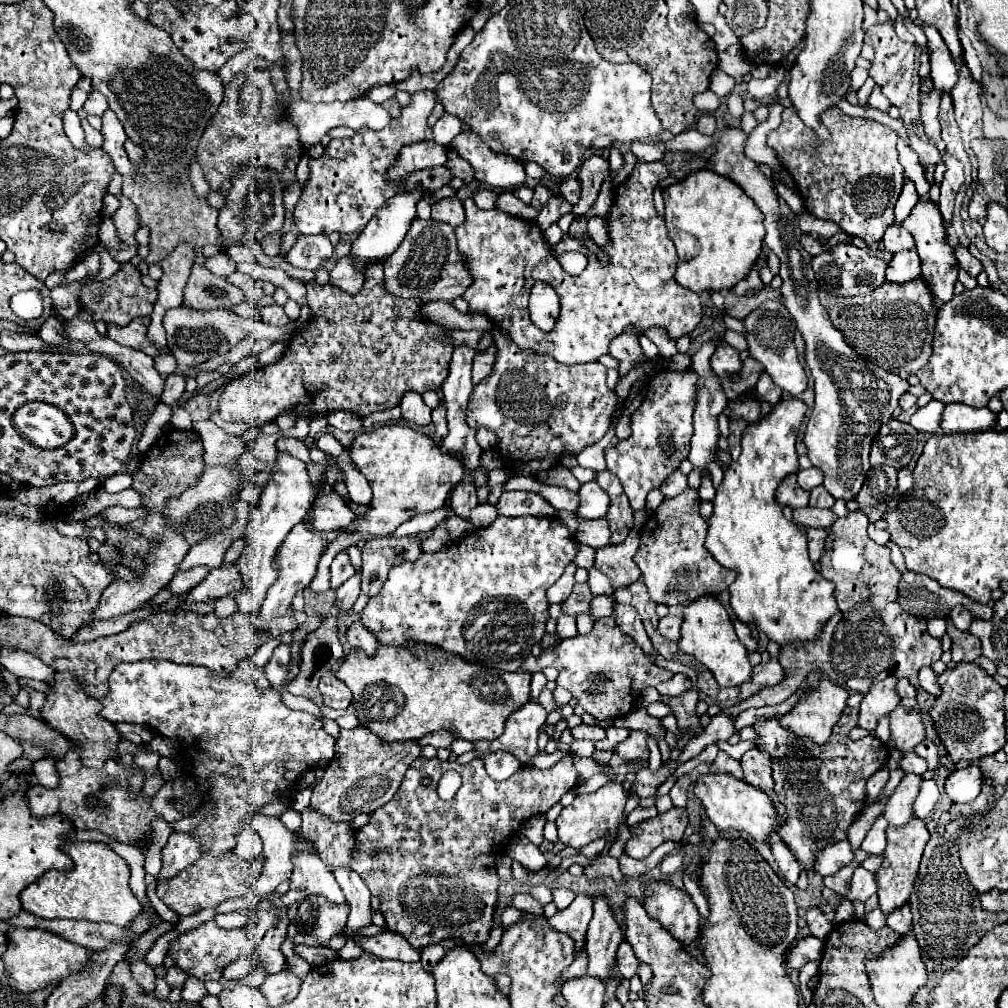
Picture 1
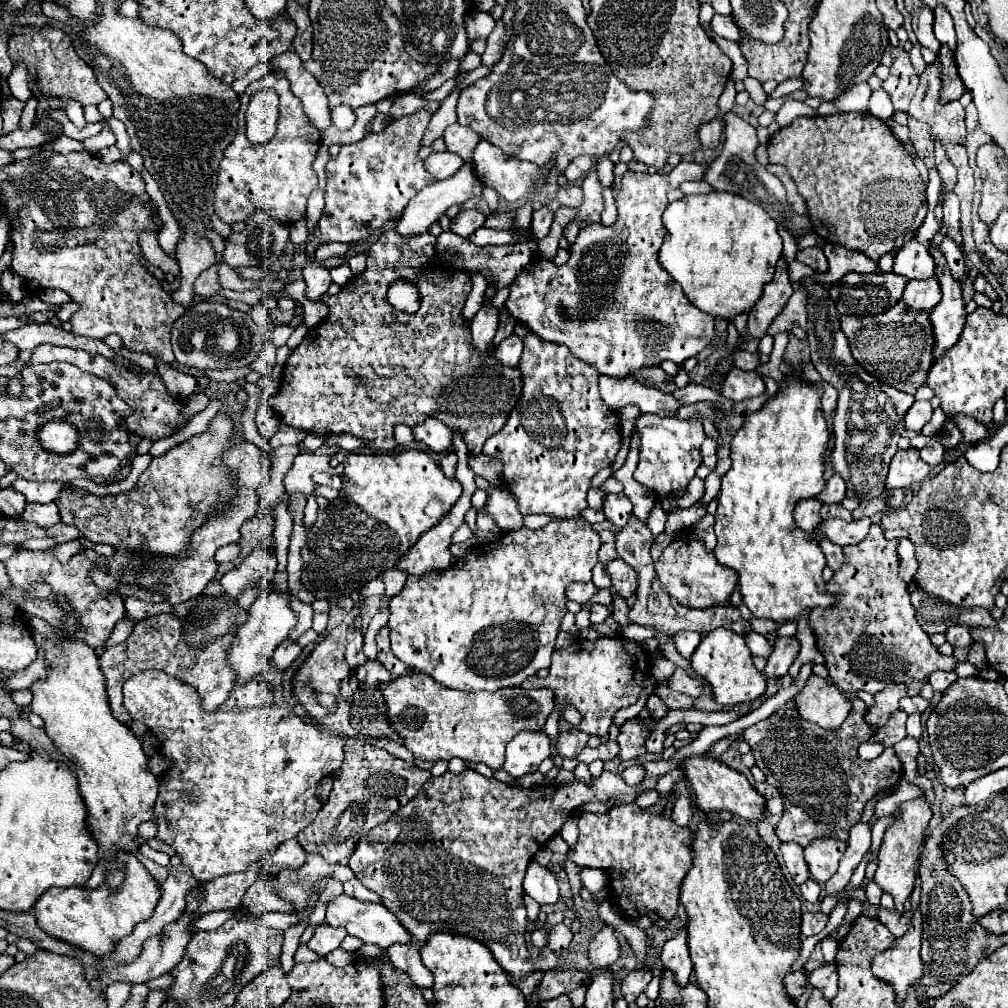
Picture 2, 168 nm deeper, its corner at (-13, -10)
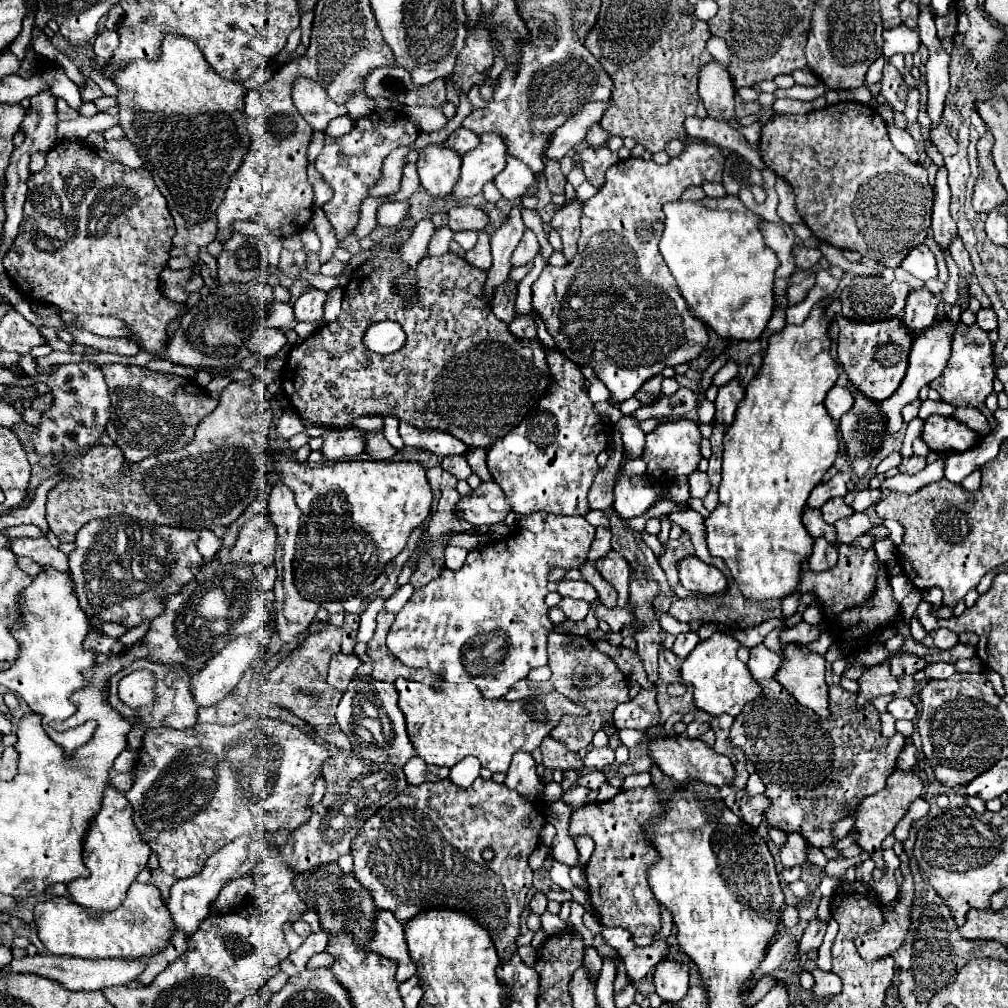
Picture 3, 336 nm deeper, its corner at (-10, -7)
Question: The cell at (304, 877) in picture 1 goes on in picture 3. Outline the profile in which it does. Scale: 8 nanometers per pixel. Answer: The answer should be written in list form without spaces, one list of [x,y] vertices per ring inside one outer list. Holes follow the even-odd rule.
[[[376,910],[372,938],[368,938],[366,942],[360,942],[360,946],[364,950],[372,950],[392,958],[397,963],[397,982],[408,980],[416,972],[416,966],[408,954],[404,926],[388,910]]]

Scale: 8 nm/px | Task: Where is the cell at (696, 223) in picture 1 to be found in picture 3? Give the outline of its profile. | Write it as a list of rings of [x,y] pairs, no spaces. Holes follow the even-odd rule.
[[[738,196],[724,198],[702,198],[696,202],[668,202],[664,204],[664,234],[660,240],[660,254],[668,264],[676,284],[686,298],[694,316],[704,320],[712,330],[722,338],[738,338],[738,340],[756,340],[766,328],[772,308],[774,308],[774,270],[778,266],[778,258],[772,248],[764,242],[760,222],[762,218],[750,212]]]

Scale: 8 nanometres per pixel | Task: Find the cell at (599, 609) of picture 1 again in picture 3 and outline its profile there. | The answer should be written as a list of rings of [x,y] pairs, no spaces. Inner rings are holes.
[[[562,598],[560,602],[560,608],[564,610],[564,614],[570,618],[570,620],[584,620],[588,610],[590,610],[590,604],[584,602],[584,600],[572,600],[572,598]]]

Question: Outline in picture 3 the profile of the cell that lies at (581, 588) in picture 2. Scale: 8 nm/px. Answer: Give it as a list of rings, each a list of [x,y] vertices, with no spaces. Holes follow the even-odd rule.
[[[576,580],[560,582],[558,592],[560,592],[560,596],[580,598],[580,600],[586,600],[586,602],[592,602],[592,600],[598,598],[598,592],[588,582],[576,582]]]

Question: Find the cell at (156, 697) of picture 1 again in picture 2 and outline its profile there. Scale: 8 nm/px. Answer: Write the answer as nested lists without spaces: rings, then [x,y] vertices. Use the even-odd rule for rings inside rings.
[[[141,671],[141,673],[133,675],[123,685],[123,705],[135,721],[145,723],[147,729],[155,735],[155,739],[159,741],[159,747],[161,747],[161,755],[165,755],[167,759],[173,761],[171,763],[173,767],[169,771],[165,771],[165,775],[159,777],[159,789],[163,793],[159,793],[159,797],[155,801],[155,807],[153,807],[153,811],[155,811],[153,821],[157,823],[157,835],[155,837],[159,841],[171,845],[177,851],[177,857],[181,859],[181,863],[191,869],[191,873],[197,881],[211,881],[213,877],[219,877],[219,875],[229,875],[229,873],[243,871],[243,869],[249,867],[249,863],[253,863],[257,859],[271,857],[271,853],[275,853],[275,849],[283,841],[287,841],[291,837],[297,837],[297,833],[301,829],[305,829],[317,817],[317,811],[321,809],[321,801],[317,797],[319,781],[323,777],[329,777],[331,773],[335,773],[343,763],[343,743],[345,741],[341,737],[333,735],[327,729],[319,729],[313,723],[303,723],[297,715],[293,715],[289,705],[261,707],[261,709],[247,709],[247,711],[243,711],[243,709],[203,711],[201,709],[201,699],[195,693],[195,689],[191,689],[191,685],[185,685],[185,683],[177,681],[175,677],[169,677],[167,673],[161,673],[161,671]]]

